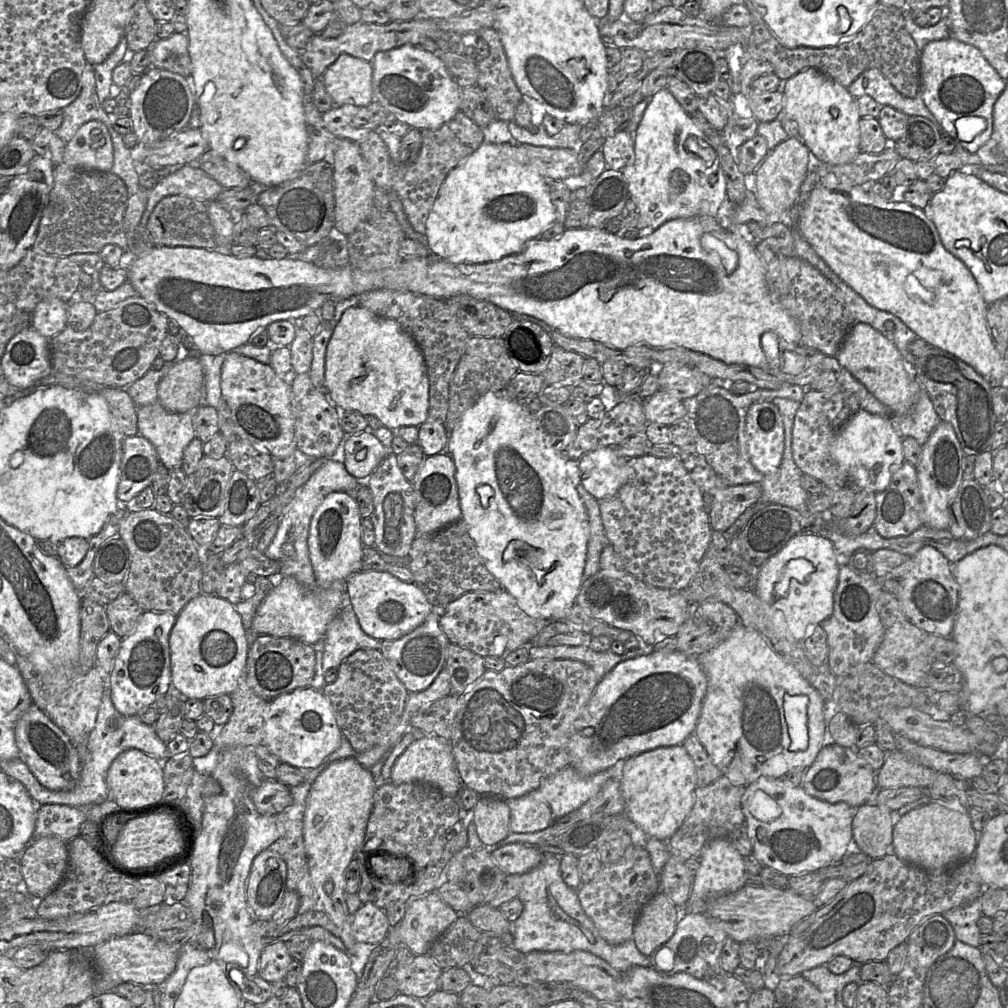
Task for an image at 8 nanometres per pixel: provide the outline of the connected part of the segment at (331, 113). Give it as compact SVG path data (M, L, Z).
M354 104L333 106L322 114L325 128L333 137L345 138L354 143L364 140L373 130L366 107Z

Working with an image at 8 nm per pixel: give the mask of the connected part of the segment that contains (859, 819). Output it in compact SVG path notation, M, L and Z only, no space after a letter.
M864 804L857 808L854 815L853 842L857 850L871 859L881 859L892 853L893 829L889 810Z

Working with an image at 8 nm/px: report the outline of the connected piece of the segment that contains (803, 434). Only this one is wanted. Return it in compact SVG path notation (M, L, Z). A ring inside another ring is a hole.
M845 368L841 369L833 386L822 390L806 389L792 431L794 461L804 474L813 476L833 490L849 485L847 475L832 457L830 447L842 427L859 410L882 417L891 416L889 409Z

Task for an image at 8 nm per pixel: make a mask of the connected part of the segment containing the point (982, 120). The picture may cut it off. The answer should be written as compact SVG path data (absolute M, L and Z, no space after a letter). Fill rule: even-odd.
M953 38L928 43L920 52L921 96L937 119L940 130L965 150L977 153L992 137L993 109L1006 80L979 49Z

